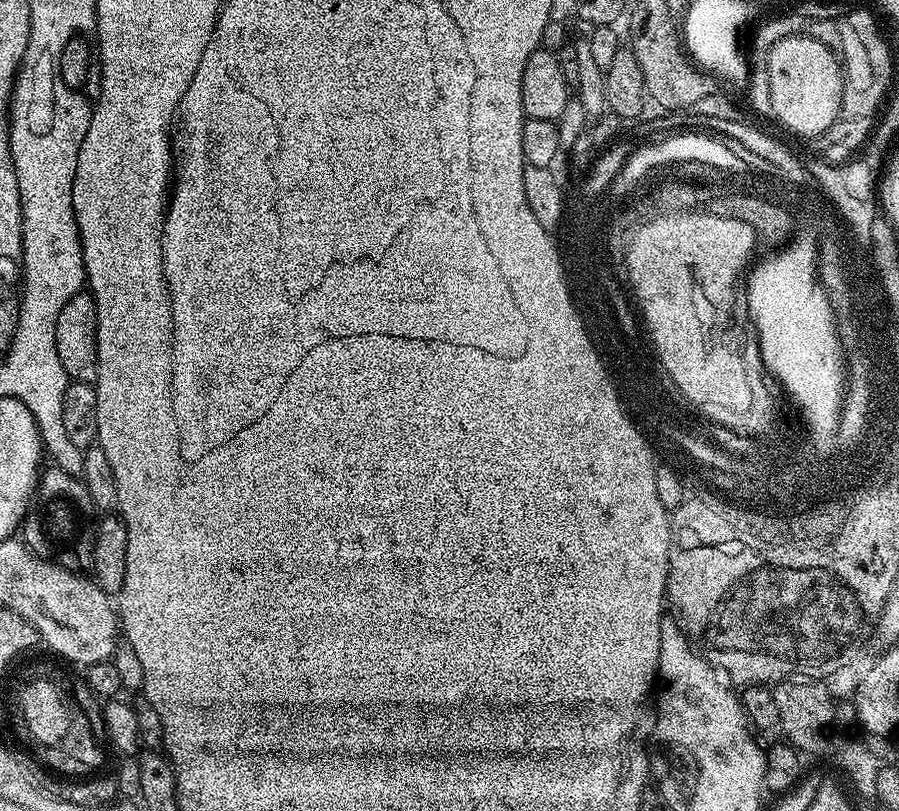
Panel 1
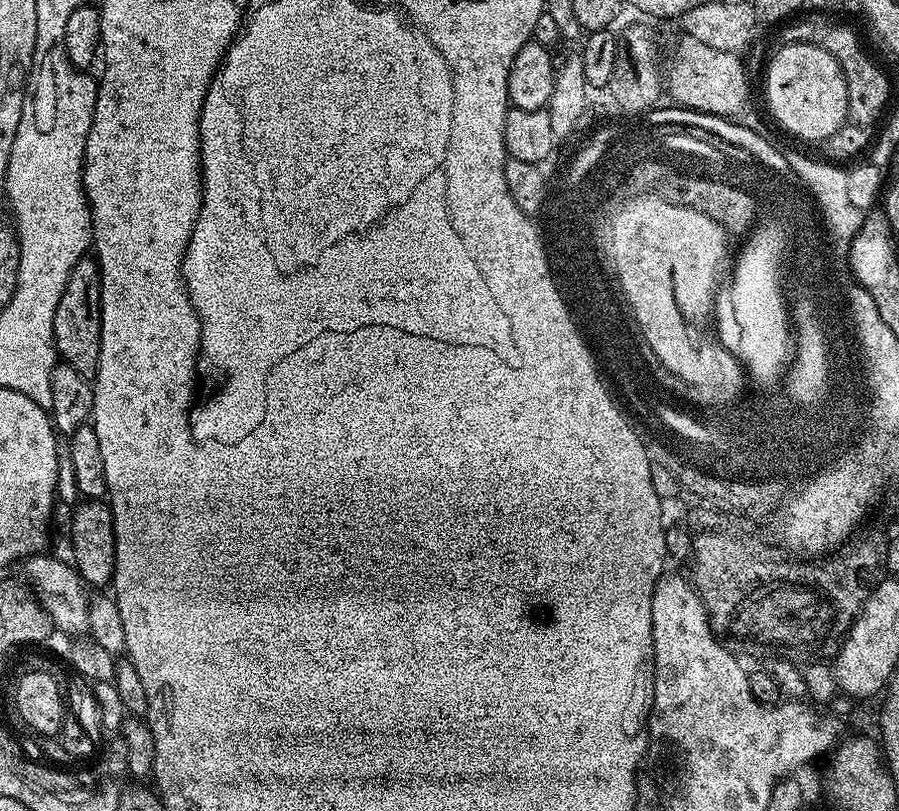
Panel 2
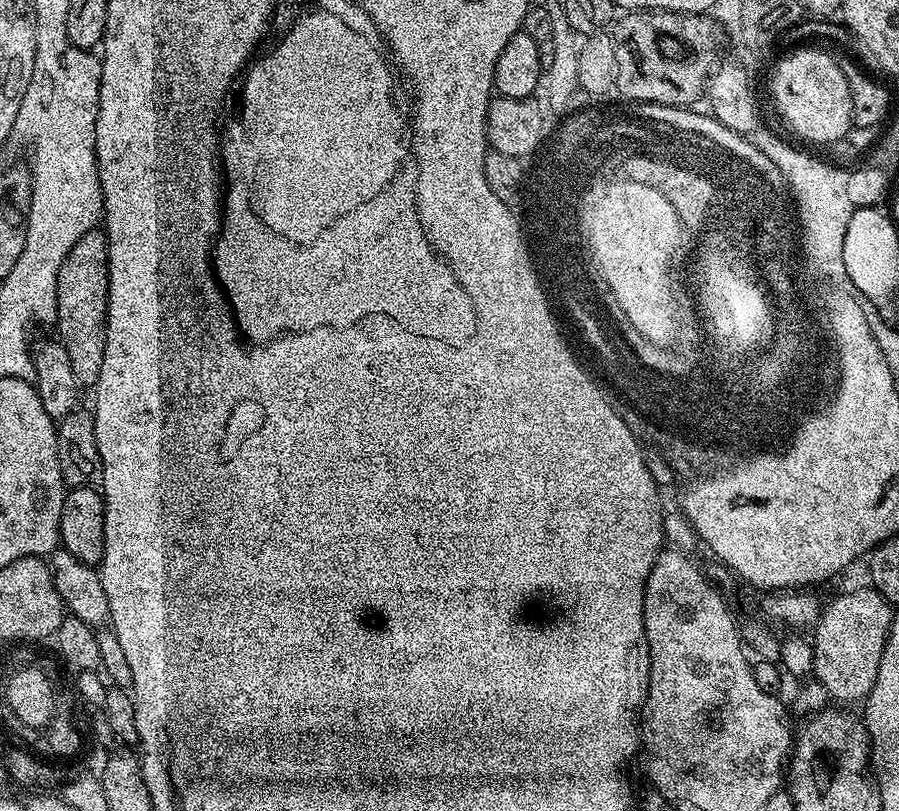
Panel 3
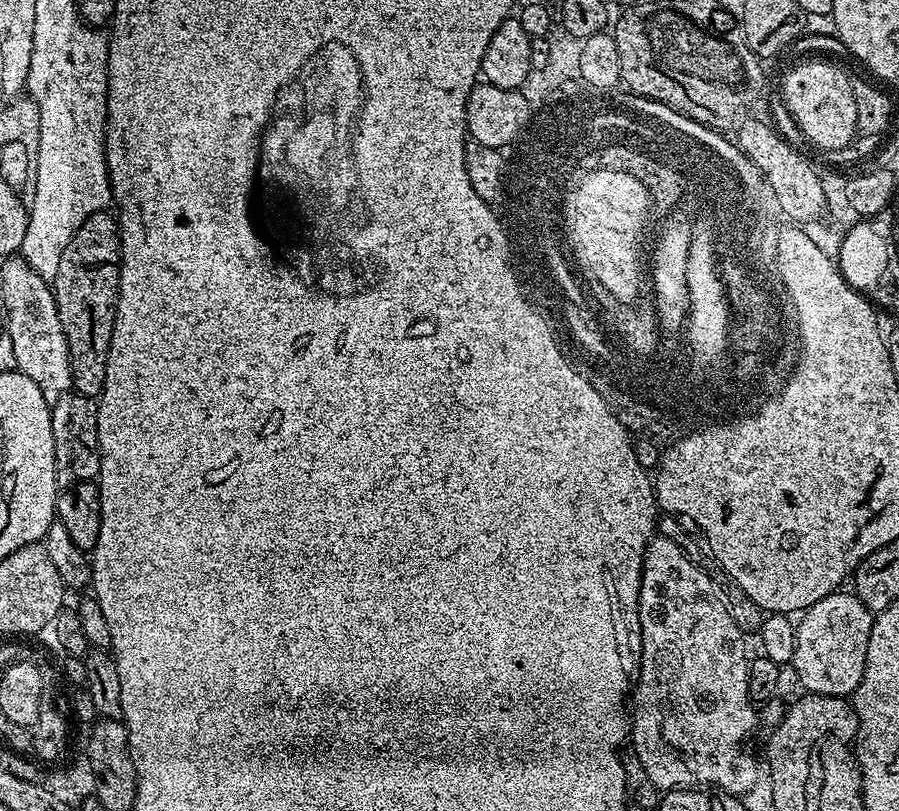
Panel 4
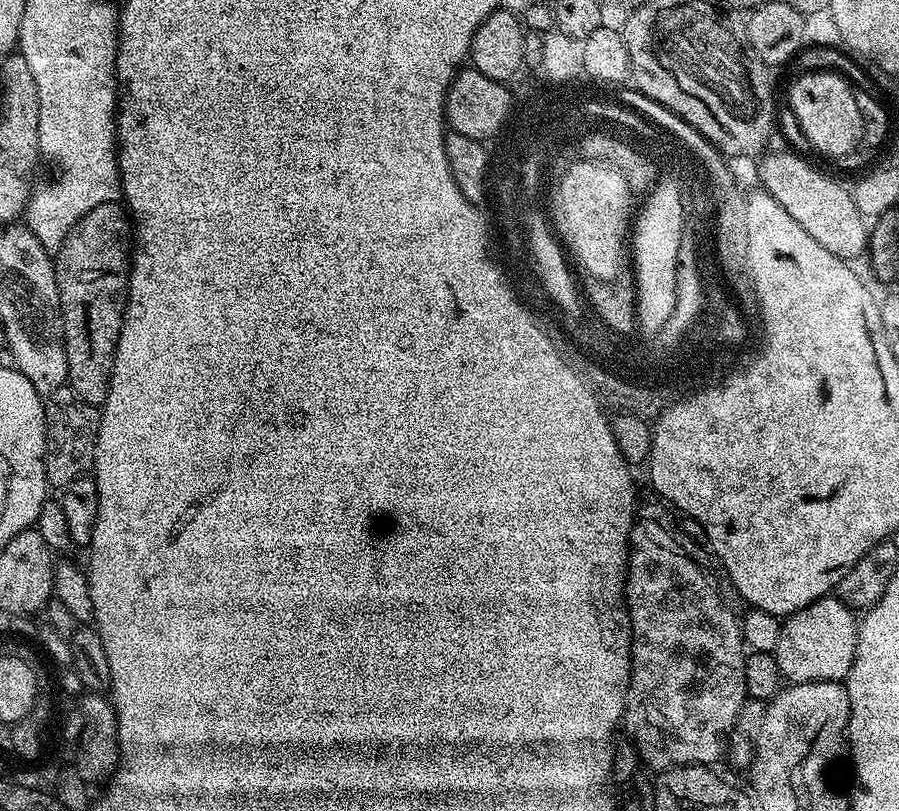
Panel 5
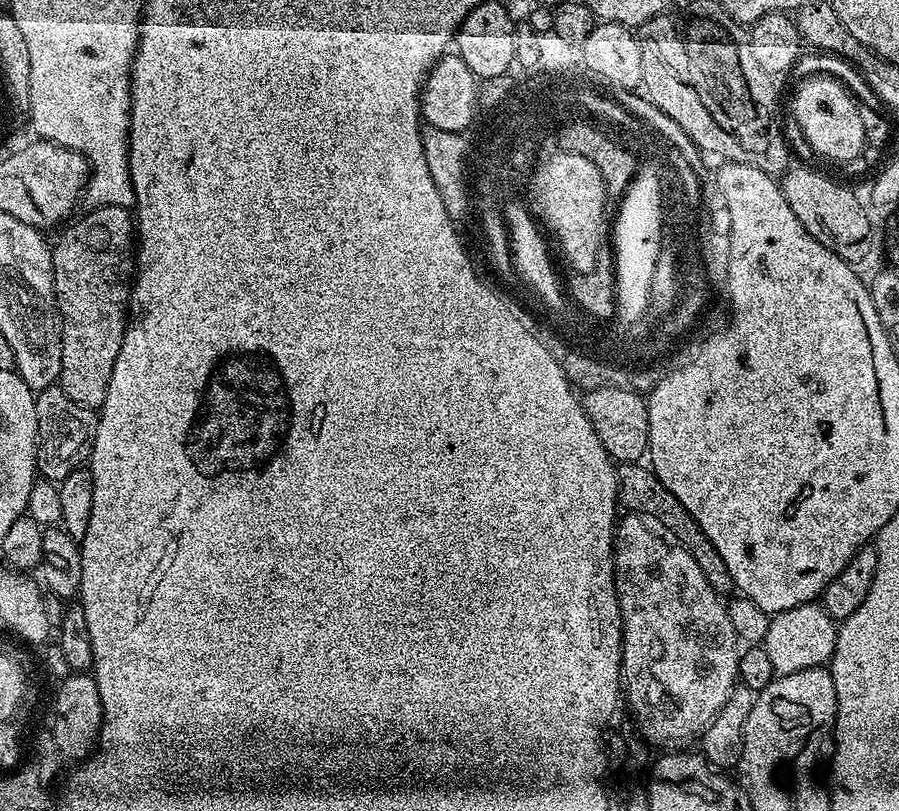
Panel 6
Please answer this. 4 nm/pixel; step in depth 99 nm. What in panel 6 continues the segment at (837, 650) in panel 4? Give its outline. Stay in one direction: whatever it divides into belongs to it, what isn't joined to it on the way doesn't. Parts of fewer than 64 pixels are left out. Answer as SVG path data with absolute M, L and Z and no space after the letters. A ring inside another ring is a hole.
M816 602L775 613L769 619L762 646L766 654L770 654L770 662L777 676L827 665L836 649L837 627L837 621L831 620L824 607Z

